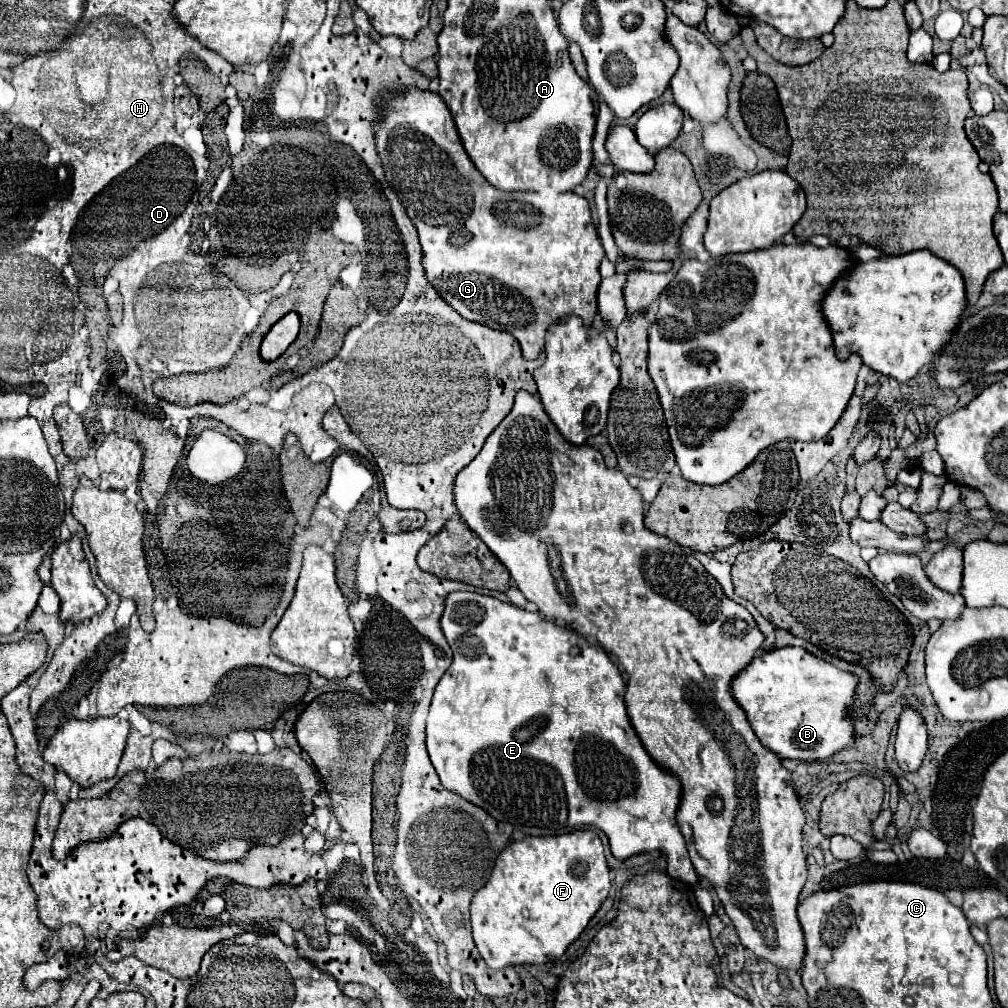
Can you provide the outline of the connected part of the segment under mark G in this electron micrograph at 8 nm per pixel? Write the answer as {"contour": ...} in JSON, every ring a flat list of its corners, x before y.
{"contour":[[407,88,403,96,375,96,375,104,377,108,387,106,383,122,375,124,377,152,383,160,387,180,393,184,409,218,417,226,427,280,445,302,467,320,515,336,527,360,539,358,545,346,543,334,559,318,579,316,585,326,591,326,597,314,603,246,587,200,577,196,574,190,557,192,549,184,537,192,503,192,505,190,493,188,473,166,445,102,433,92]]}

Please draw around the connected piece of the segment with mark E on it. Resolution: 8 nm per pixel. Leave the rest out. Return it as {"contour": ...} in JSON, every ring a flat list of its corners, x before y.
{"contour":[[451,592,445,600,441,628,453,650,453,664,449,666,449,670,443,674,443,678,435,688,431,710,427,716,427,752,441,778,441,784,447,790,473,802,475,806,483,808,495,820,513,824,525,836,555,836,555,834,577,830,581,826,595,826,607,834,611,852,617,860,627,860,643,852,659,850,667,858,667,874,675,880,695,886,699,882,699,876,693,870,693,864,685,848,685,840,675,822,675,814,681,804,681,780,675,774,667,772,663,766,659,766,649,756,643,742,639,740,623,702,623,694,625,694,623,674,619,666,607,656,607,652,601,646,587,644,587,640,581,634,541,618,537,612,527,612,523,608,505,604,493,596,483,596,477,592]]}

